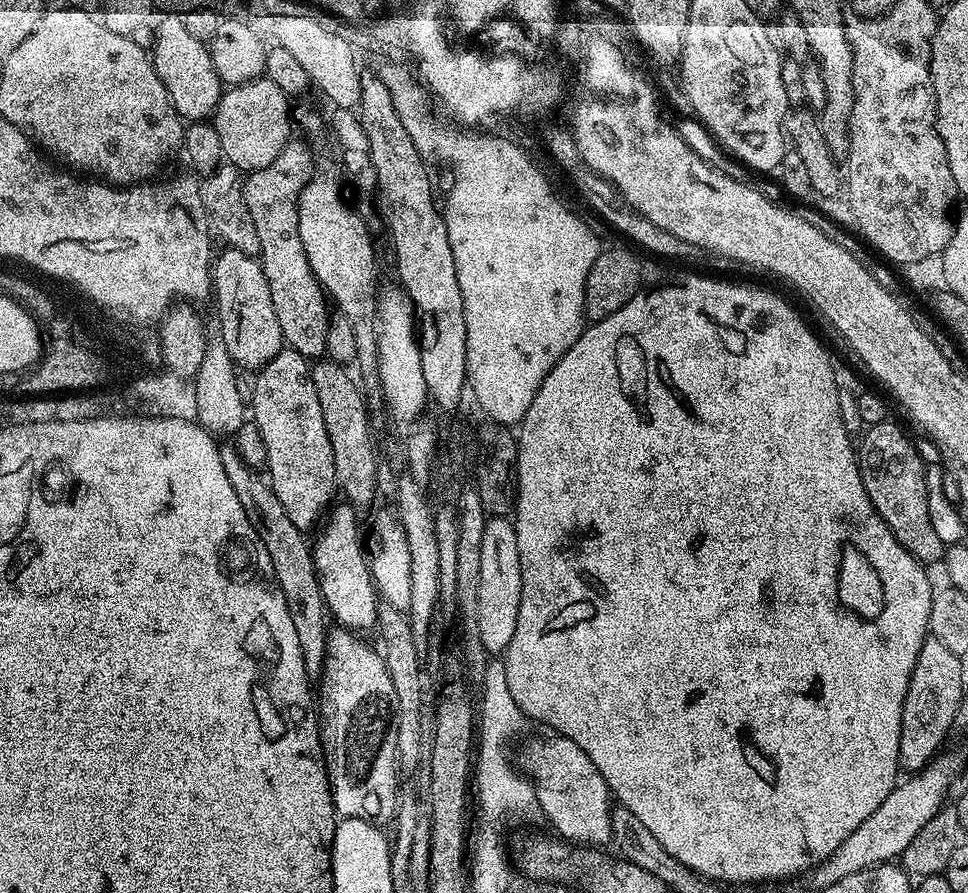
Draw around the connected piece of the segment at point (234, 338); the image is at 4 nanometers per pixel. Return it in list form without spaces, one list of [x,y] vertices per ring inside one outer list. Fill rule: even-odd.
[[[229,246],[223,250],[225,252],[221,256],[219,253],[212,262],[216,316],[220,319],[218,340],[226,346],[237,369],[259,370],[286,347],[282,326],[278,326],[278,314],[274,314],[270,286],[266,282],[264,267],[260,265],[259,259]]]

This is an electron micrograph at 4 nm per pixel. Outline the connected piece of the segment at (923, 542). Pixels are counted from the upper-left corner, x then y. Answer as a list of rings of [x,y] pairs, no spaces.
[[[893,422],[871,425],[863,433],[864,441],[858,444],[858,463],[862,486],[874,506],[874,510],[886,522],[886,526],[898,538],[898,542],[915,560],[931,566],[932,563],[943,561],[946,545],[938,538],[933,523],[930,522],[930,509],[927,506],[927,474],[925,472],[926,460],[920,457],[918,449],[912,445],[912,440]]]

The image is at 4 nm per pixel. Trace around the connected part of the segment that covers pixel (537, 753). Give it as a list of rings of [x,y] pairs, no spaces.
[[[553,735],[552,740],[532,740],[524,748],[524,753],[520,756],[519,767],[523,775],[531,780],[538,806],[539,815],[545,816],[552,823],[551,831],[559,839],[569,841],[577,846],[604,846],[600,844],[613,843],[612,834],[612,810],[614,807],[614,797],[612,791],[608,789],[608,783],[598,774],[594,762],[586,758],[583,750],[578,750],[574,742],[570,742],[564,736]]]

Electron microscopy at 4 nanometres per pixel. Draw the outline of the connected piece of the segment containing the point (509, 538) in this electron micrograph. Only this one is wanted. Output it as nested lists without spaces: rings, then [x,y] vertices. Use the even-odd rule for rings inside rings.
[[[493,516],[486,520],[485,533],[482,534],[481,566],[475,569],[474,577],[478,580],[475,632],[480,636],[481,644],[488,654],[502,654],[510,646],[510,638],[514,636],[522,594],[516,526],[511,519]]]

